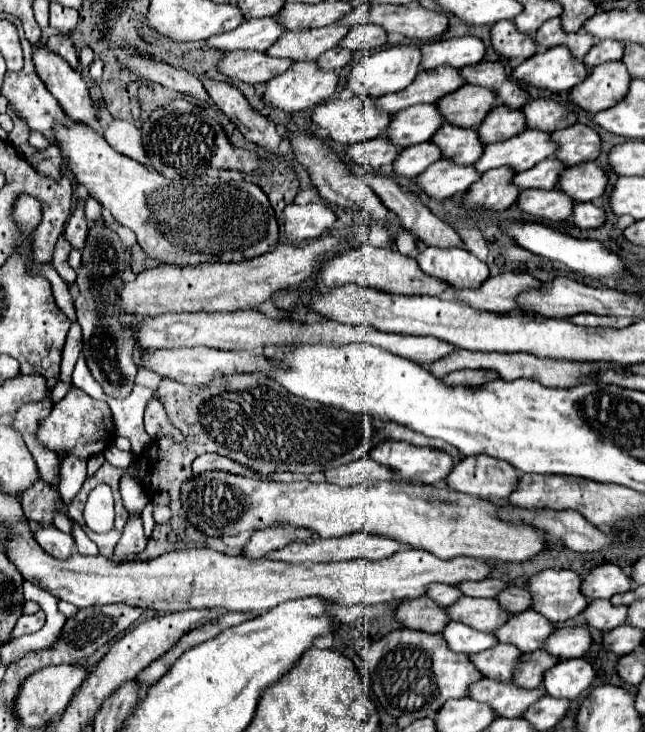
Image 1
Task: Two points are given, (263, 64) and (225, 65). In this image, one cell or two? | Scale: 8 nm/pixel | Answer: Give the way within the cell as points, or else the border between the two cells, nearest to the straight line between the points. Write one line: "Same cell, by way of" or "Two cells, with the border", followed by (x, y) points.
Same cell, by way of (264, 63), (262, 59)

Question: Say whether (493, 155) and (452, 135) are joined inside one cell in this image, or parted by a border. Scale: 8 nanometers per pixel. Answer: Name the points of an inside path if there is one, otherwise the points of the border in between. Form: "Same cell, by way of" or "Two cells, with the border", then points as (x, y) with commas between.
Two cells, with the border (474, 165), (477, 164), (477, 161), (483, 156), (483, 151), (485, 150), (486, 144)

